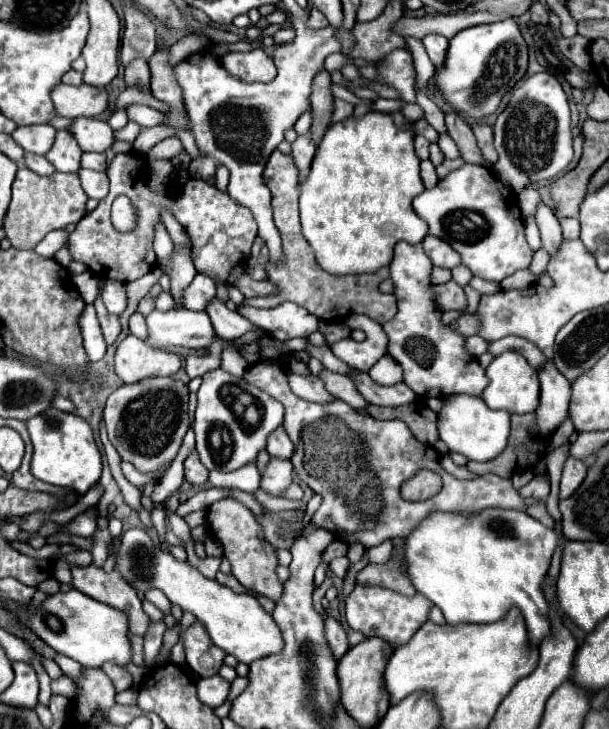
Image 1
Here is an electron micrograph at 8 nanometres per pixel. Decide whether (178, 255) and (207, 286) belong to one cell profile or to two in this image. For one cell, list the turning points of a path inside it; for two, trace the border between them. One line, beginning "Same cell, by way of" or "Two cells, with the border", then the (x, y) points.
Two cells, with the border (174, 301), (178, 302), (180, 300), (180, 297), (184, 294), (184, 291), (191, 285), (191, 282), (193, 282), (195, 276), (197, 276), (198, 273)

